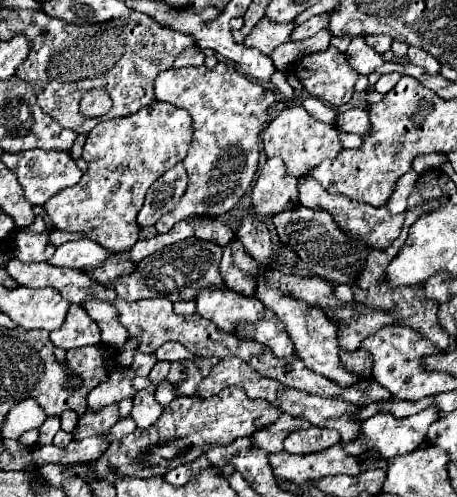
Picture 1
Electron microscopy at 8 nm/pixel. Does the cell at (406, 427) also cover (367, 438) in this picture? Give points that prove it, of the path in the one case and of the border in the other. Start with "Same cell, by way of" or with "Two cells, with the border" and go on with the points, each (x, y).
Same cell, by way of (386, 435)

